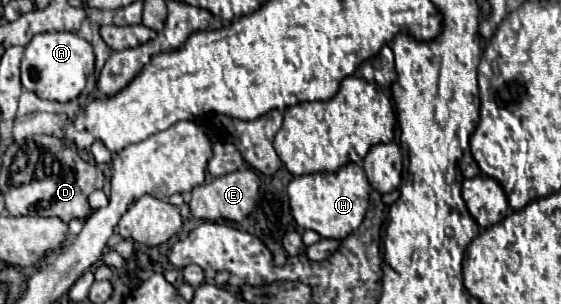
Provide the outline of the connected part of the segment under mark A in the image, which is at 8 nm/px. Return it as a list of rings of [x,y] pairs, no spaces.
[[[38,33],[24,47],[22,57],[22,85],[28,91],[34,91],[40,99],[50,101],[72,101],[76,99],[84,87],[86,77],[94,71],[94,51],[92,45],[76,33]]]

